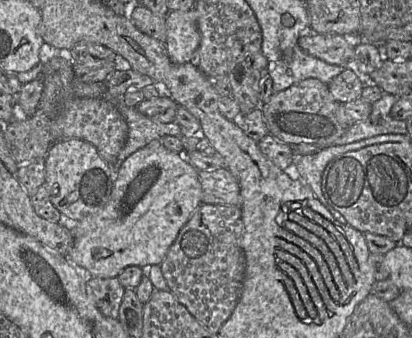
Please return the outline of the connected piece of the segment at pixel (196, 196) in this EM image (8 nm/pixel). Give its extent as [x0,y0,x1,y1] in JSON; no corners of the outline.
[68,140,202,284]

